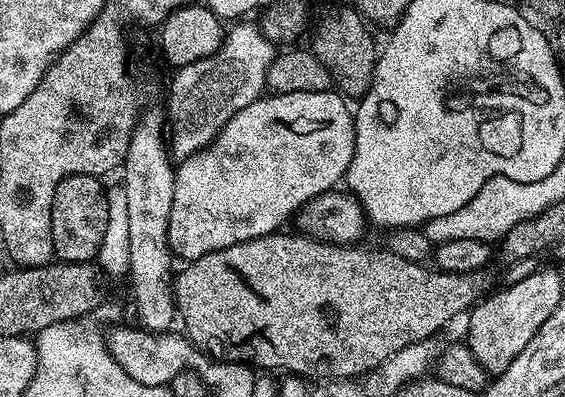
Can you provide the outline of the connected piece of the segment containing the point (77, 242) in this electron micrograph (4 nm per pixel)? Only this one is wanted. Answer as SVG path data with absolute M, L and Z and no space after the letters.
M69 175L57 183L51 201L51 238L55 257L60 262L91 263L98 258L109 220L109 205L104 182L93 175Z

